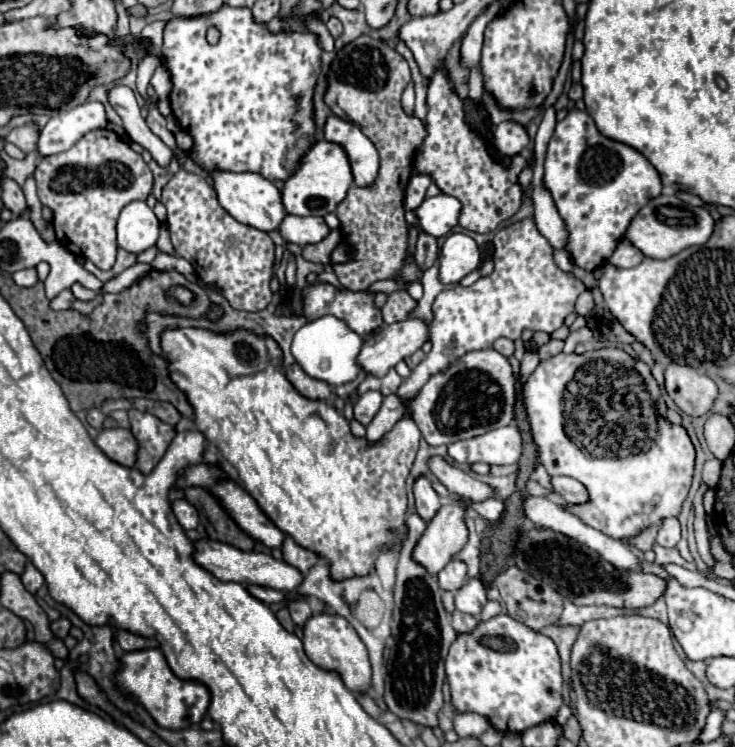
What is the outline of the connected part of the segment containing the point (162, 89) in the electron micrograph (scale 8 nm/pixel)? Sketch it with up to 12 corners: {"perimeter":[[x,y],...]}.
{"perimeter":[[164,64],[150,80],[158,100],[170,94],[170,74]]}

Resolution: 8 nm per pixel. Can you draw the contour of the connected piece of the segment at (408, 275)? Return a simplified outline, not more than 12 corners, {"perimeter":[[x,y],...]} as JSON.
{"perimeter":[[360,36],[336,54],[326,104],[380,154],[336,210],[348,290],[420,282],[404,190],[426,138],[402,110],[408,62]]}

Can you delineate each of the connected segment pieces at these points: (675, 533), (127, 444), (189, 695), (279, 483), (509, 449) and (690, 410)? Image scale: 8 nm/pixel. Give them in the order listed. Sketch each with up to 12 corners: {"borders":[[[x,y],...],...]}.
{"borders":[[[664,518],[656,542],[674,548],[680,540],[678,518]],[[124,428],[102,430],[94,442],[110,460],[136,464],[138,440]],[[160,650],[122,656],[118,684],[170,730],[198,724],[210,704]],[[250,330],[160,336],[198,430],[334,578],[406,532],[420,430],[370,446]],[[516,424],[448,446],[458,464],[518,464]],[[680,364],[666,368],[666,392],[688,416],[708,414],[712,378]]]}

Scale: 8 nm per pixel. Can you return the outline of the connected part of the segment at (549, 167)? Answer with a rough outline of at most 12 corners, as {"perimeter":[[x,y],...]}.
{"perimeter":[[580,110],[556,124],[544,184],[586,272],[662,192],[638,150]]}

